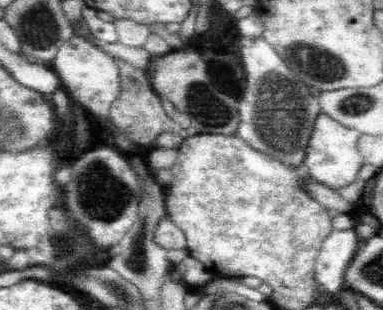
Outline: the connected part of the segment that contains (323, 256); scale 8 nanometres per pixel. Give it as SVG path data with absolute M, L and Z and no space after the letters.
M355 229L333 230L318 251L314 271L327 291L338 293L343 285L344 271L361 239Z

